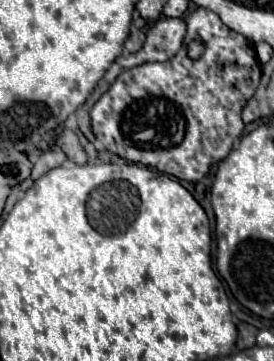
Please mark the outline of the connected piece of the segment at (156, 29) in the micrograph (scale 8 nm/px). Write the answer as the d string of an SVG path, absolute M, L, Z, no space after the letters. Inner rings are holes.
M161 18L149 28L143 48L135 54L119 56L117 64L123 68L133 68L145 62L165 62L179 52L185 32L187 24L183 18Z

